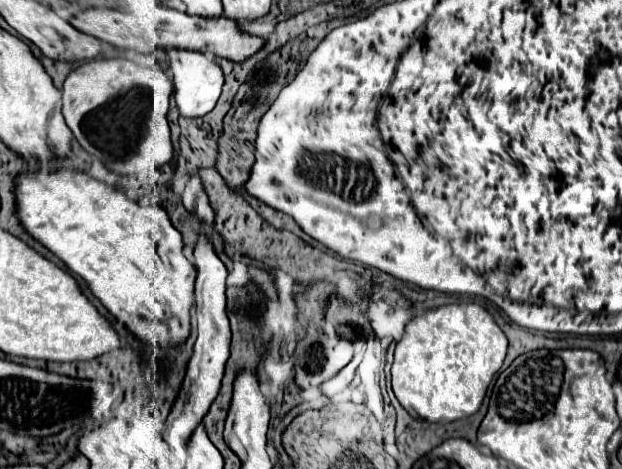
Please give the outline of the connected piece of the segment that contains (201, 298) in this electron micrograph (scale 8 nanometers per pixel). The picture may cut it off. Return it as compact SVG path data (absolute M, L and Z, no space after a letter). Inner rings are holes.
M202 236L194 248L194 258L196 258L196 318L198 318L198 338L194 344L194 354L192 354L192 364L186 368L186 376L182 380L182 388L178 392L176 402L170 408L170 414L164 422L164 440L170 446L176 446L184 452L186 440L192 434L210 404L214 402L218 390L220 390L220 380L224 376L224 364L230 356L230 342L232 342L232 330L230 322L226 316L226 266L222 260L214 254L212 244L208 242L206 236Z

